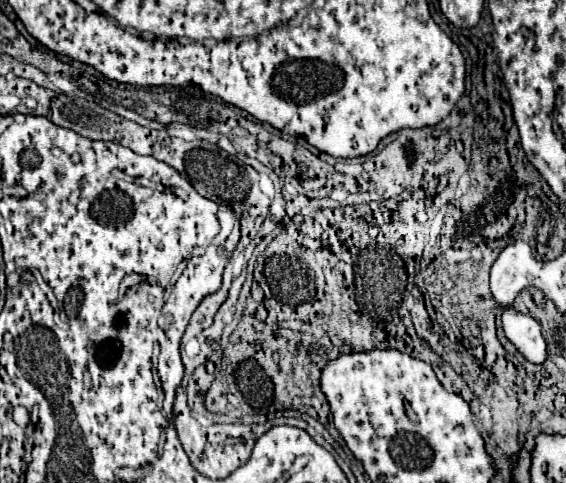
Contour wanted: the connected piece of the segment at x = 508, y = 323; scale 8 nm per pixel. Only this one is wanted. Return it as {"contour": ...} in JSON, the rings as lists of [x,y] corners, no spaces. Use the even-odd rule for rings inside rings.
{"contour":[[[502,314],[504,334],[506,338],[518,348],[518,352],[534,362],[540,364],[546,358],[546,342],[542,338],[541,326],[530,316],[524,314]]]}

